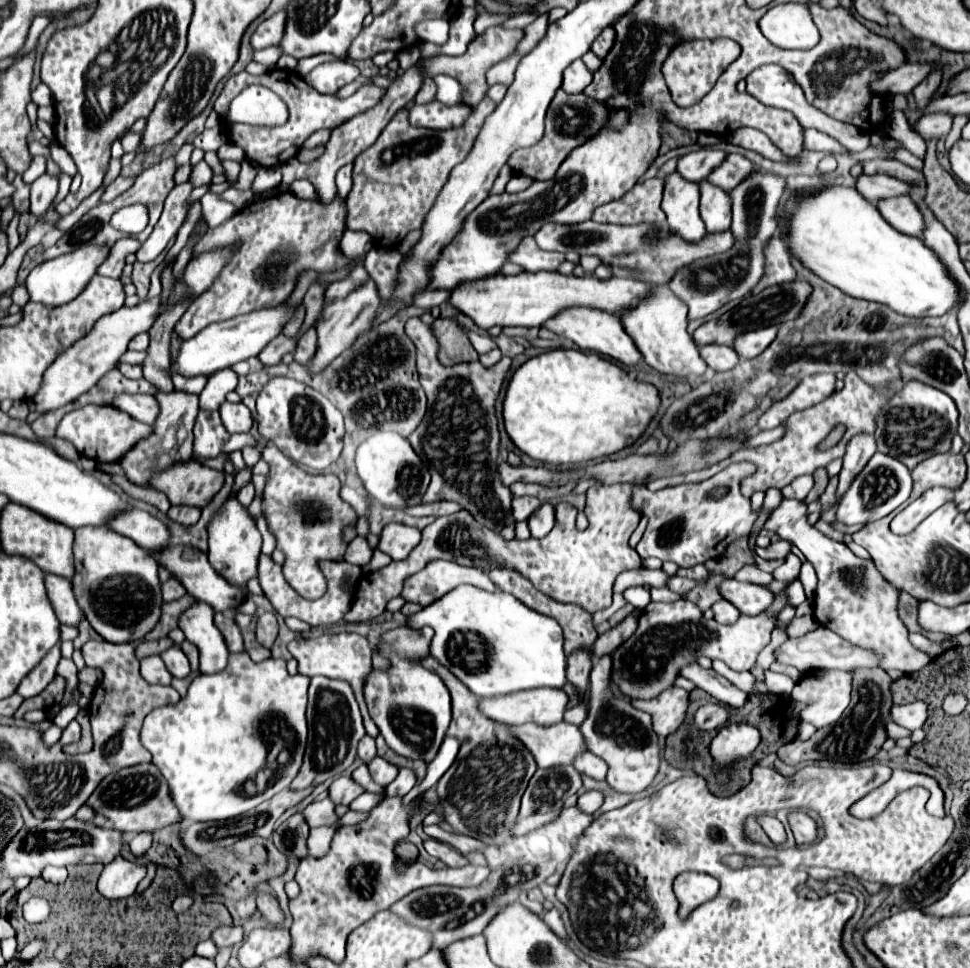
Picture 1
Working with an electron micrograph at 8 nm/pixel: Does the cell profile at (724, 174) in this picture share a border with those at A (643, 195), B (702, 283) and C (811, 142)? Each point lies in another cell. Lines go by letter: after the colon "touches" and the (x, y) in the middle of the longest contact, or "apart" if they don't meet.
A: apart
B: touches (745, 179)
C: apart

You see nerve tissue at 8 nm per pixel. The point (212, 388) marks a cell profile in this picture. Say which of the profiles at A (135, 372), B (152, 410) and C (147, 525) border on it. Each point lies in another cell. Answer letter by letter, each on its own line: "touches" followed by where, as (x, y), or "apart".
A: apart
B: apart
C: apart

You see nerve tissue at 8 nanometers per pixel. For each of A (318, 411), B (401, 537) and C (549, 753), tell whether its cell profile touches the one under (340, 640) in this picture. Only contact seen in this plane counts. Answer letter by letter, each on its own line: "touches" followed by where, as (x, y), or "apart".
A: apart
B: apart
C: apart

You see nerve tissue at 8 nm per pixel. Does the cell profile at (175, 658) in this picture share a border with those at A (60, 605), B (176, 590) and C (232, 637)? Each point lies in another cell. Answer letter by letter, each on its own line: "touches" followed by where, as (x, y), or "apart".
A: apart
B: apart
C: apart

